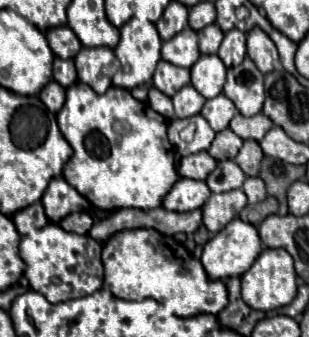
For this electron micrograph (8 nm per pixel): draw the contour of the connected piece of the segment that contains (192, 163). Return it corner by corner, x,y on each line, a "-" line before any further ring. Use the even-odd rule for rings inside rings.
206,151
182,157
178,163
178,175
188,179
206,179
208,173
216,167
216,159
210,157

